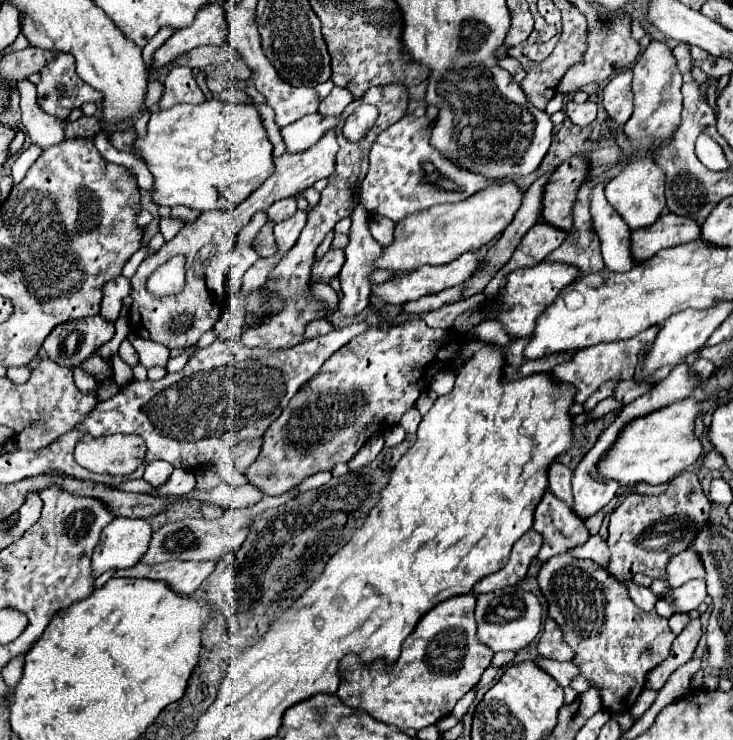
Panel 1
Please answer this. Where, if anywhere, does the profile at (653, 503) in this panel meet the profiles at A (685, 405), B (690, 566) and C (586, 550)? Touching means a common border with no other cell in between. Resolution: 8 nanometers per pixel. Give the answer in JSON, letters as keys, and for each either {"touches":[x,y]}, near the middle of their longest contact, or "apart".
{"A":{"touches":[677,474]},"B":{"touches":[670,559]},"C":{"touches":[609,554]}}

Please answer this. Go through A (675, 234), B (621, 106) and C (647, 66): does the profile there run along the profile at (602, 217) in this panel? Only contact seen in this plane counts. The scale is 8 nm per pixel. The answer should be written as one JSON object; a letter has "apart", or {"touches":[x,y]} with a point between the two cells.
{"A":{"touches":[630,248]},"B":"apart","C":{"touches":[615,209]}}

